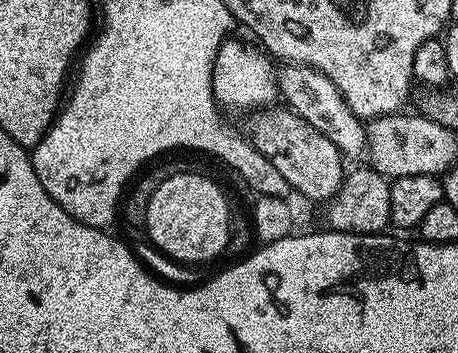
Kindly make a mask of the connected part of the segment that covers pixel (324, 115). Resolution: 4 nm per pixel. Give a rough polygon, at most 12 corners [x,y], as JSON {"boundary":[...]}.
{"boundary":[[286,65],[279,94],[352,163],[367,158],[366,128],[327,76]]}

